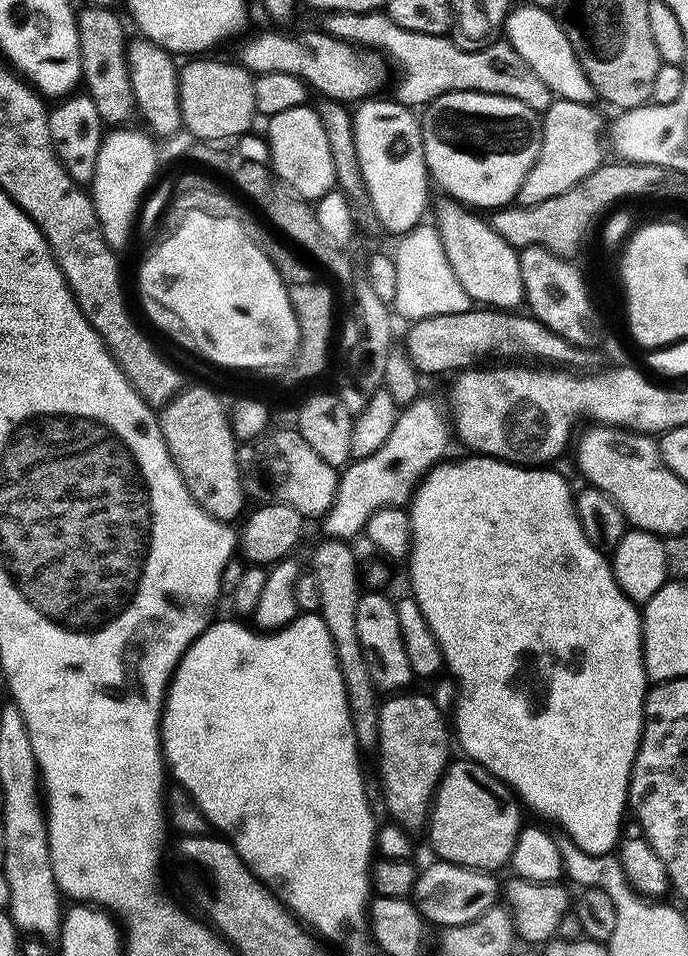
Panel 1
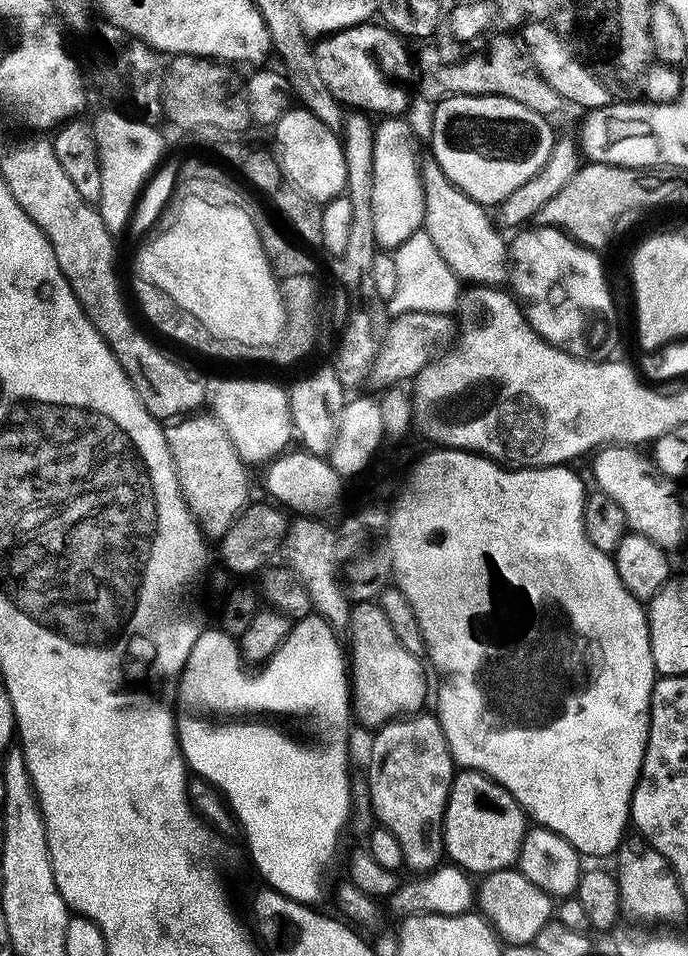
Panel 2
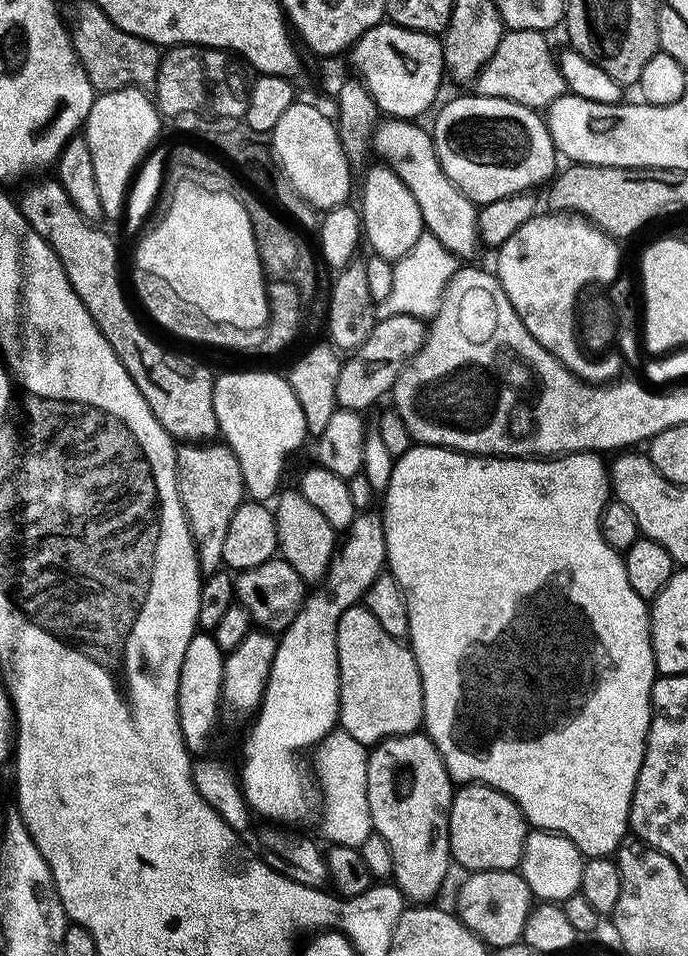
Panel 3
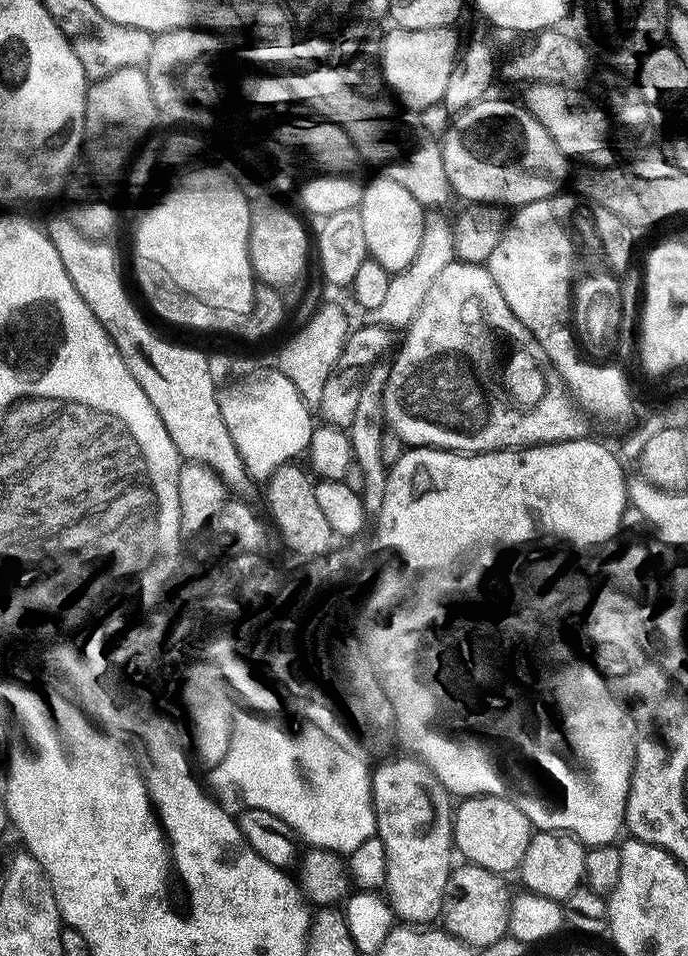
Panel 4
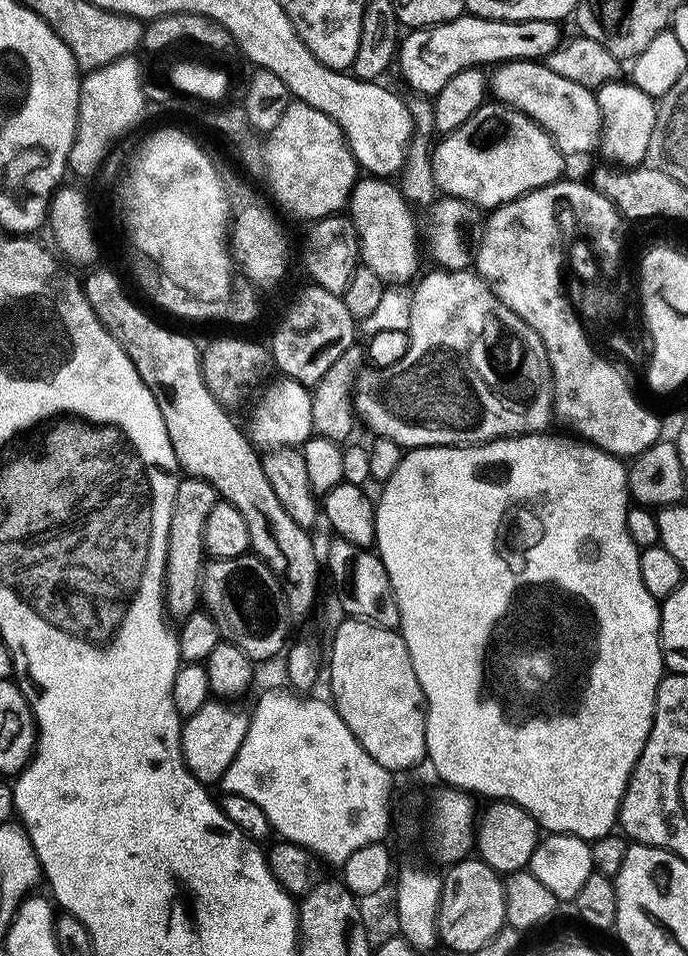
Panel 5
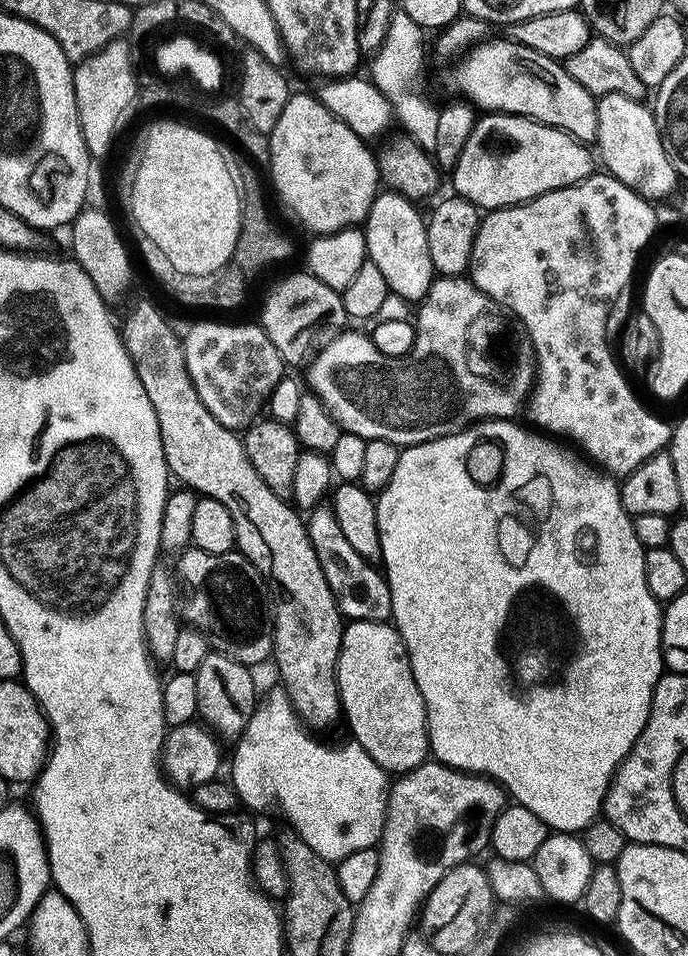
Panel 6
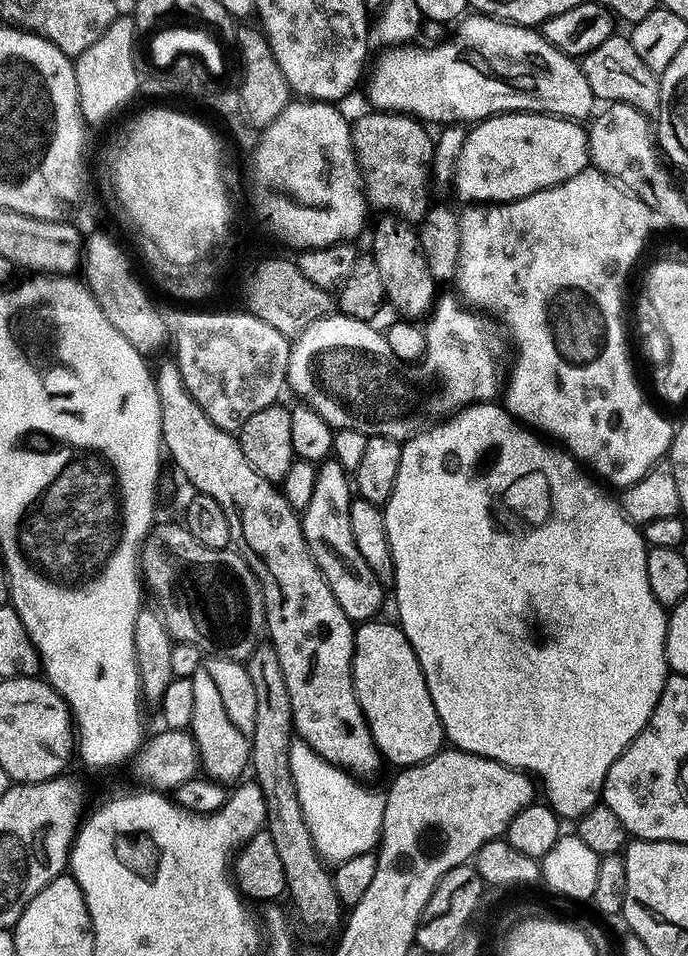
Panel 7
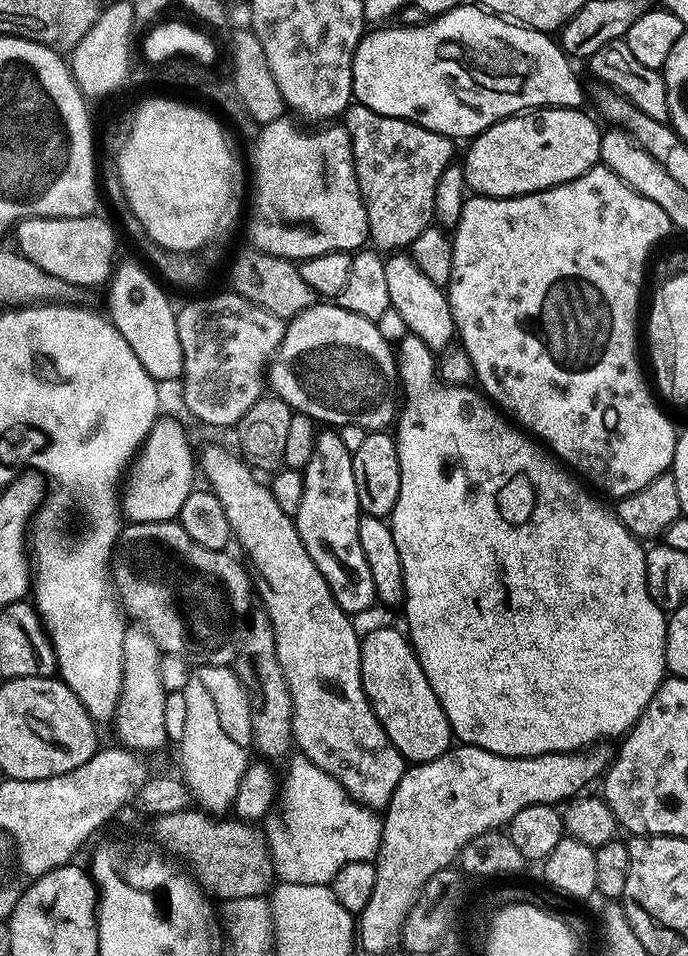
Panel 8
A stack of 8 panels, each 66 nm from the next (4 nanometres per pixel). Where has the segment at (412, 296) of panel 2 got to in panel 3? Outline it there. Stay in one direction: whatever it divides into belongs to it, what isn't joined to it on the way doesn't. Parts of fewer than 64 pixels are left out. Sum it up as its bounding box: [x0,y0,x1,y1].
[378,235,458,318]

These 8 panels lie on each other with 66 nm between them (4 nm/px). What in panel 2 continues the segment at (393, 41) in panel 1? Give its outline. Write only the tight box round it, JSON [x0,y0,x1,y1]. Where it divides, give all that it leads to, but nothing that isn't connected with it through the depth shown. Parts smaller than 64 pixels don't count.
[421,39,562,118]

